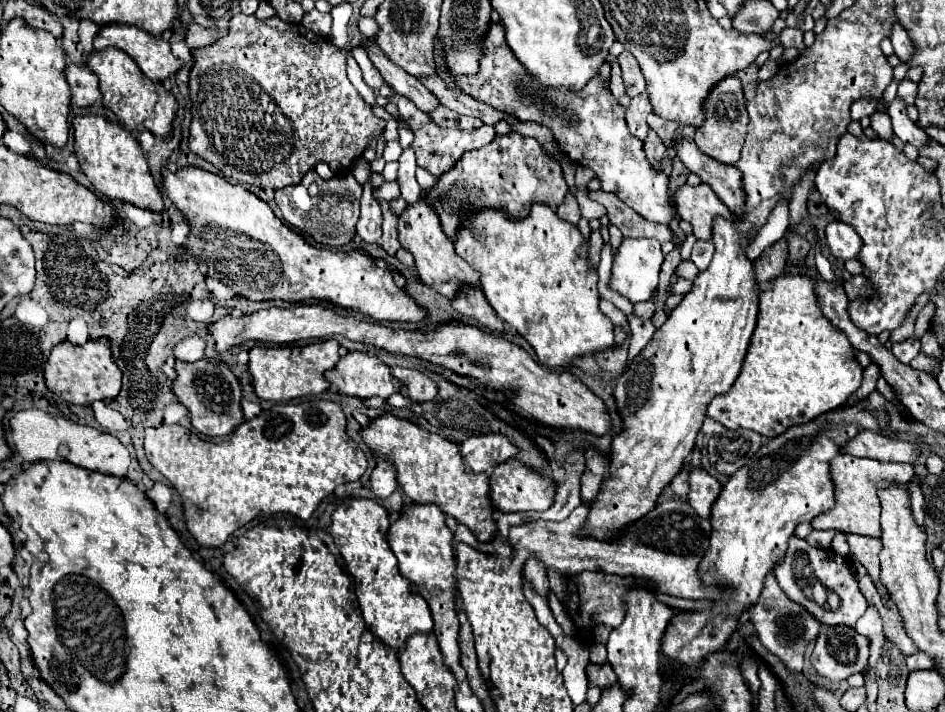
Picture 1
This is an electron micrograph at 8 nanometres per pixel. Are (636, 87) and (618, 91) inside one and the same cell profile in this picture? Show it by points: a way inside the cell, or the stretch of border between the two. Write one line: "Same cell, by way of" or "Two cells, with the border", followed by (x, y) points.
Two cells, with the border (617, 58), (617, 61), (619, 62), (622, 71), (622, 78), (626, 93)

